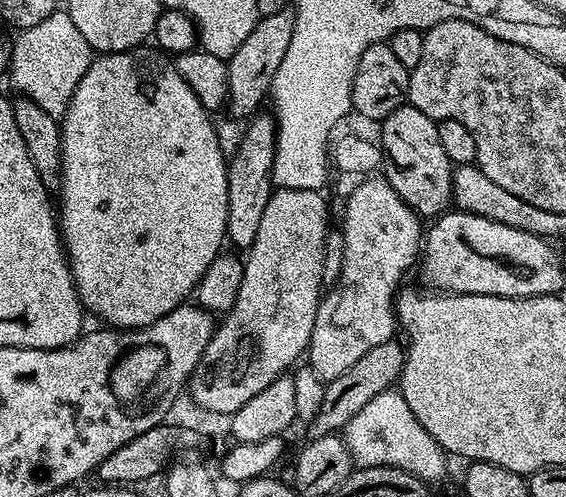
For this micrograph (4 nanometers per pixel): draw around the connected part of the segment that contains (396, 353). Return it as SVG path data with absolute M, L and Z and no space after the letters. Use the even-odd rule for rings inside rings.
M392 339L373 347L364 358L357 359L353 367L345 371L345 375L337 375L337 379L326 382L319 410L309 421L311 437L324 437L327 433L342 431L346 425L352 424L362 414L365 403L369 403L373 395L392 388L398 382L406 357L406 348L401 341L400 343L398 341Z

